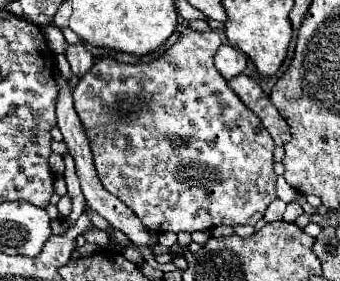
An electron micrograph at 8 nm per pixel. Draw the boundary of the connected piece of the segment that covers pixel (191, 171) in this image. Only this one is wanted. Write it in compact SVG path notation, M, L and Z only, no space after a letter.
M184 29L160 59L146 65L122 65L114 59L102 59L92 65L74 89L74 107L90 139L100 183L126 203L152 233L194 233L218 225L256 225L266 207L278 197L278 177L272 171L274 141L260 125L260 119L214 69L212 57L220 43L220 35L212 29Z

